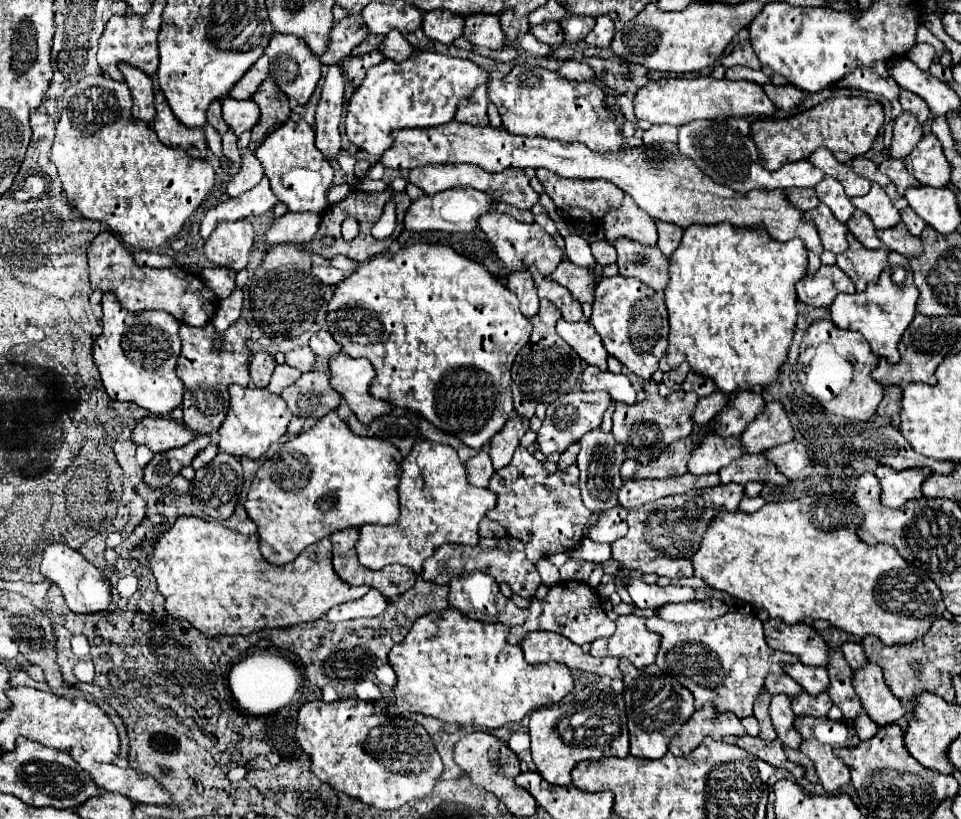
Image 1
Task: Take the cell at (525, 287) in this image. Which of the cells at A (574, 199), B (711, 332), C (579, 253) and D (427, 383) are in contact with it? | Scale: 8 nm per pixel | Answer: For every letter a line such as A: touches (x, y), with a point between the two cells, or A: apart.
A: apart
B: apart
C: apart
D: touches (518, 302)

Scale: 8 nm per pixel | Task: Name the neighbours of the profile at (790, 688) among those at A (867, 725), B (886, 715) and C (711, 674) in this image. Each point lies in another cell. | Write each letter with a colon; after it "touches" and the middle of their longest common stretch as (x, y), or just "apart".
A: apart
B: apart
C: touches (770, 673)

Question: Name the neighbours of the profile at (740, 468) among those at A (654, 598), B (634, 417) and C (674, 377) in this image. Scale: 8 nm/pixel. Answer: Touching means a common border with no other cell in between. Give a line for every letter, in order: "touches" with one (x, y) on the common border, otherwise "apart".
A: apart
B: apart
C: apart

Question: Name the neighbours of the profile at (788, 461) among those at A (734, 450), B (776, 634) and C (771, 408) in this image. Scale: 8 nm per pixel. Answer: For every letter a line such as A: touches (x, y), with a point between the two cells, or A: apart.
A: apart
B: apart
C: touches (777, 444)

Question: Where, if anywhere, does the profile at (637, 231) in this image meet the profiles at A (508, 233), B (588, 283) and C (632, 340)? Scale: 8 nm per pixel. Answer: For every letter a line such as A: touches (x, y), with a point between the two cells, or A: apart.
A: apart
B: apart
C: apart

